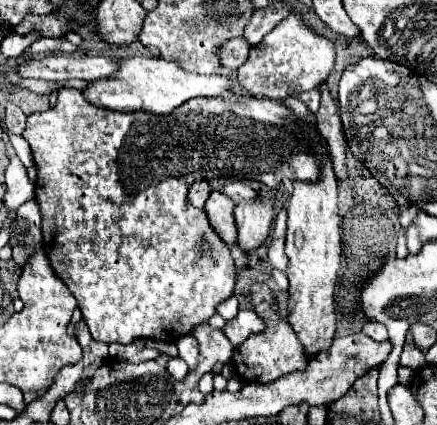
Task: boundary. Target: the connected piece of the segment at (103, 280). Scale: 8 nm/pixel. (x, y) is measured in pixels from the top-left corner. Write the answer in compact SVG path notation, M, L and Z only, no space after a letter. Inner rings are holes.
M64 88L58 92L58 104L52 110L46 112L34 112L28 116L26 128L22 136L30 144L34 164L38 168L38 180L36 180L36 200L40 204L40 214L42 214L42 248L56 272L56 276L68 284L68 290L74 294L78 308L92 332L92 336L98 342L110 344L132 344L138 338L150 338L150 340L162 340L162 342L176 342L180 336L188 334L192 326L206 322L210 316L216 314L216 304L224 302L226 298L232 296L234 282L236 282L236 270L234 270L234 260L230 256L228 246L212 232L212 226L208 218L204 216L204 210L192 208L186 200L188 188L192 182L202 180L204 176L220 178L220 176L234 176L234 178L254 178L268 188L278 188L278 184L288 178L288 180L302 180L302 182L316 182L320 180L320 162L312 154L308 136L300 128L300 124L294 124L290 120L292 112L284 104L270 100L270 98L256 98L256 96L218 96L218 98L192 98L178 106L172 114L168 116L156 116L150 112L114 112L108 108L98 108L92 104L86 104L84 96L80 90L74 88Z

